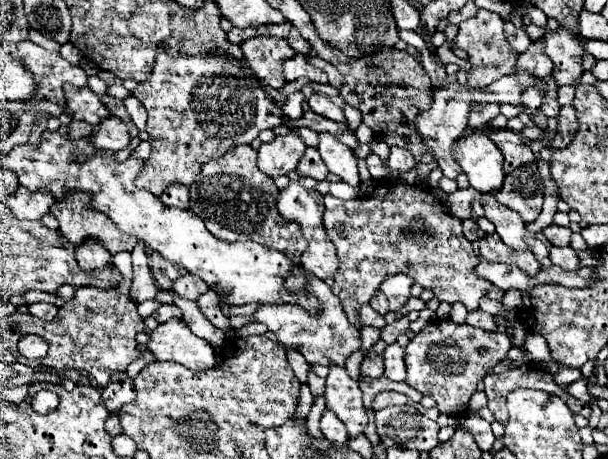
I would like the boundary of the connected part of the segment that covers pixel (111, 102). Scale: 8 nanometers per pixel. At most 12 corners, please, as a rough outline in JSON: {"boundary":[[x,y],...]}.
{"boundary":[[101,96],[111,116],[131,124],[131,118],[123,106],[123,100]]}

